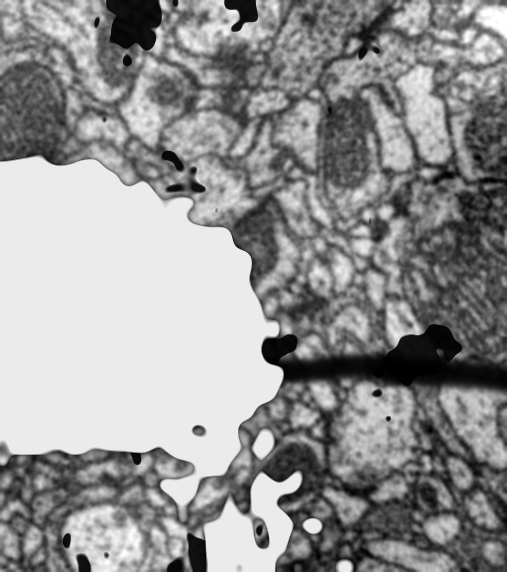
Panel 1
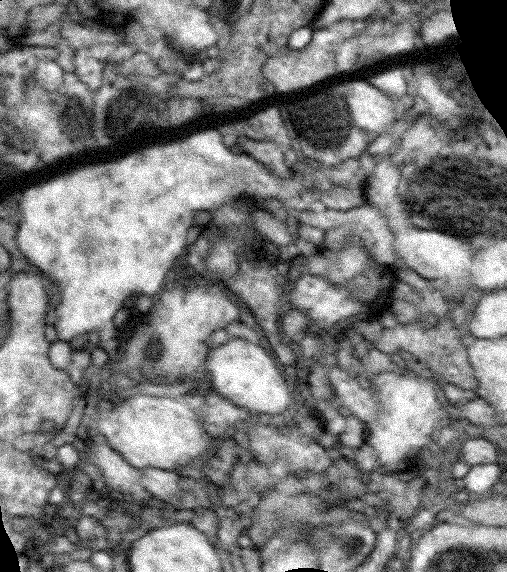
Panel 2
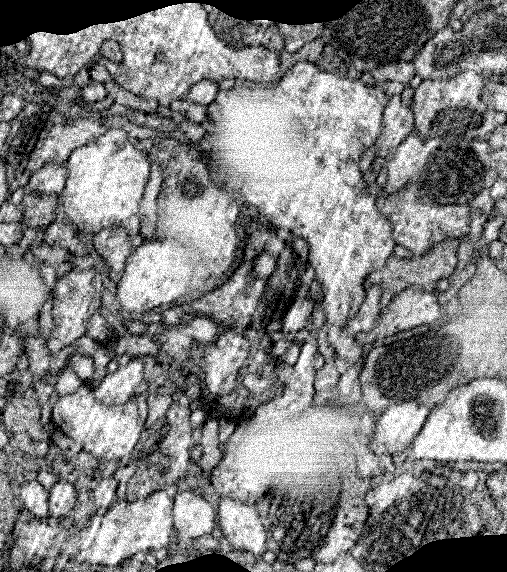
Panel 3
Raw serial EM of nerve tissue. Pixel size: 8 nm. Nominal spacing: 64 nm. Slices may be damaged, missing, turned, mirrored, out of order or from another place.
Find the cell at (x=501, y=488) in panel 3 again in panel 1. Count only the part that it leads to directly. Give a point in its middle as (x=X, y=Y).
(x=353, y=160)

